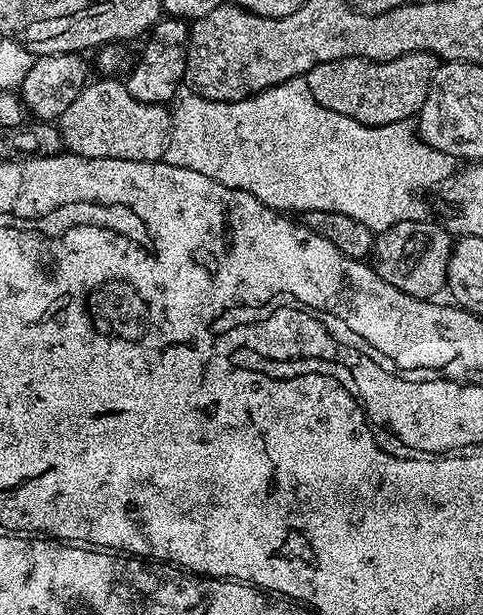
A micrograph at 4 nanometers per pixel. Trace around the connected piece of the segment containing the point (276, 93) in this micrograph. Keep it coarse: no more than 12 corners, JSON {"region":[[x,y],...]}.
{"region":[[304,77],[172,108],[164,162],[374,233],[455,160]]}

